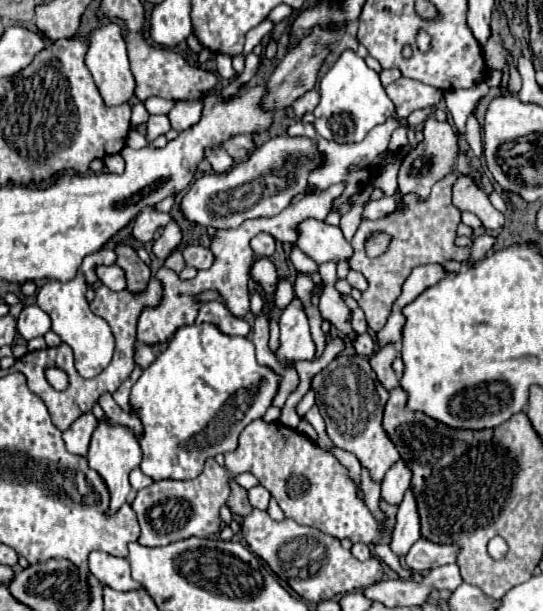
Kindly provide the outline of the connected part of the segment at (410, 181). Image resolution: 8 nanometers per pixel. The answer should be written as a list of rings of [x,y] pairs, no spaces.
[[[427,119],[425,121],[425,127],[423,127],[423,133],[425,133],[425,139],[405,155],[405,159],[401,161],[401,167],[399,167],[399,191],[403,195],[407,193],[415,193],[419,199],[425,199],[429,197],[429,191],[431,187],[441,181],[445,175],[451,173],[453,169],[453,163],[457,159],[457,137],[455,137],[455,129],[453,125],[449,125],[447,121],[441,123],[437,119]]]

